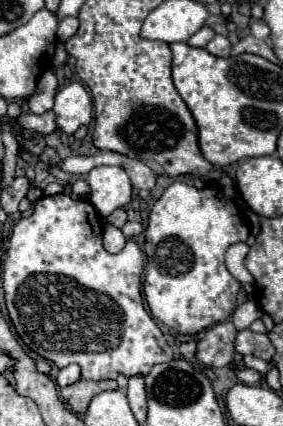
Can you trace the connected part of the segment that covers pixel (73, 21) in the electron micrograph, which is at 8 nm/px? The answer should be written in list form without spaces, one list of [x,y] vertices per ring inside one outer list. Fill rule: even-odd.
[[[64,18],[64,20],[60,20],[60,24],[58,24],[58,40],[60,42],[70,40],[76,34],[76,30],[78,30],[78,18]]]

